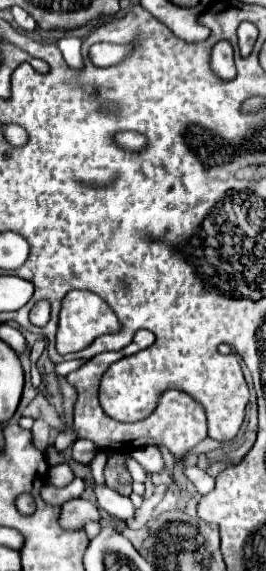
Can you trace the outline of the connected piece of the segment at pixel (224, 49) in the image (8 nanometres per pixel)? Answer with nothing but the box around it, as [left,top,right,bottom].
[211,40,236,80]

